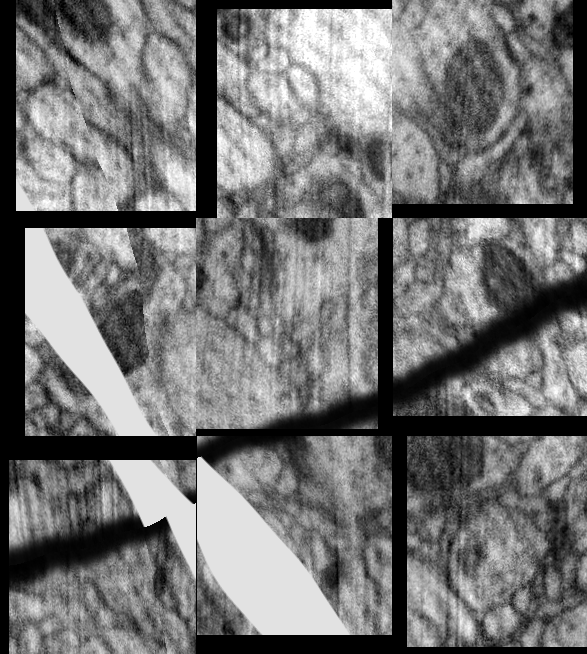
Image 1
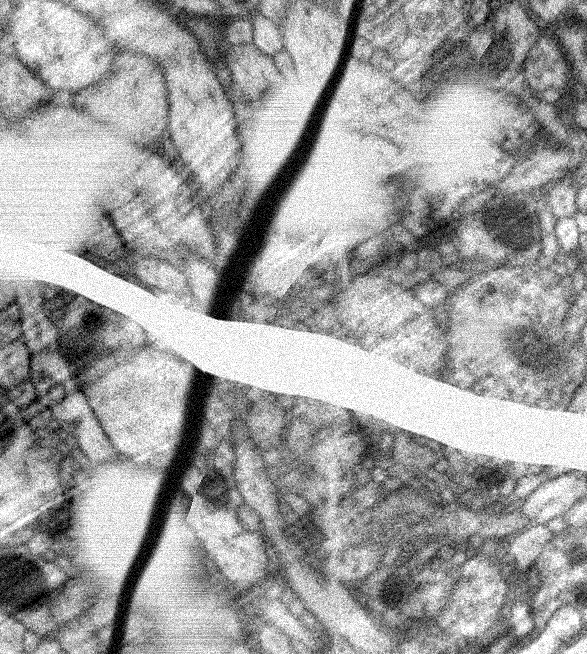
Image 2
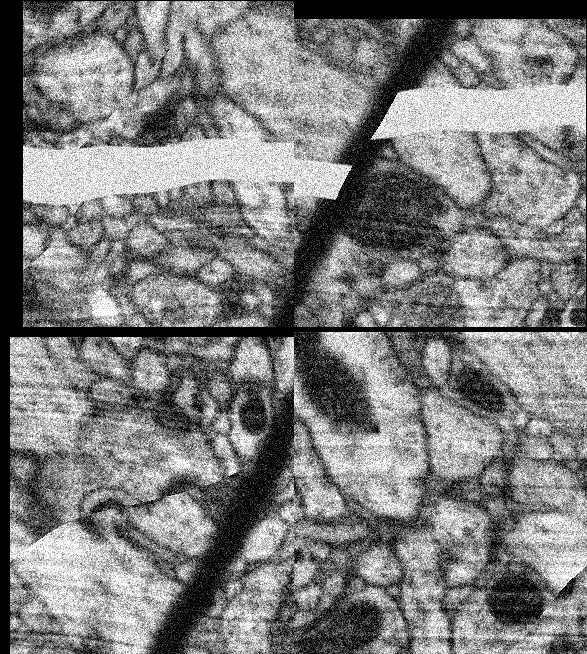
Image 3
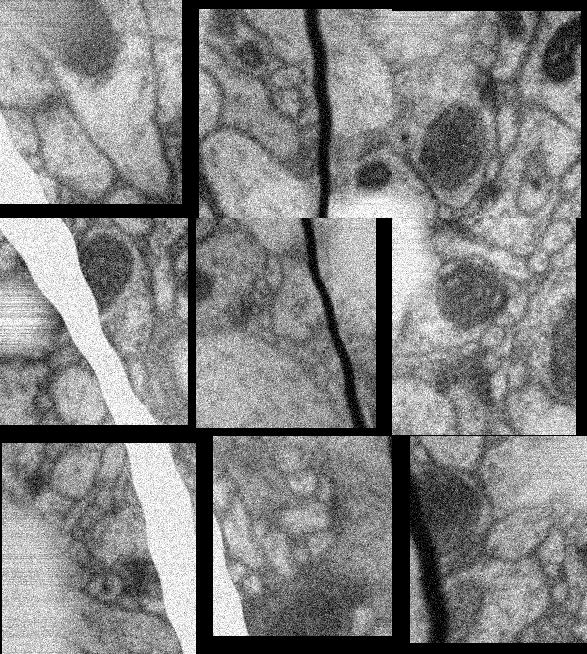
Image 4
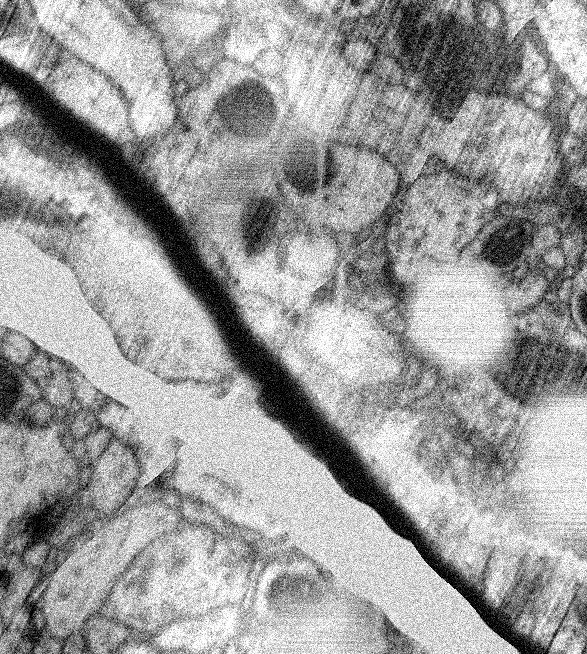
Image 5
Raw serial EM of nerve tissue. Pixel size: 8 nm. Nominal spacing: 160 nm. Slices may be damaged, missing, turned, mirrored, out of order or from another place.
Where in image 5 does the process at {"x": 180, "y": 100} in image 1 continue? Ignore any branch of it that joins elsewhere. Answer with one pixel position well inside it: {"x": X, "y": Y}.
{"x": 77, "y": 106}

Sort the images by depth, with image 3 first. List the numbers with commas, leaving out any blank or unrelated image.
3, 4, 1, 2, 5

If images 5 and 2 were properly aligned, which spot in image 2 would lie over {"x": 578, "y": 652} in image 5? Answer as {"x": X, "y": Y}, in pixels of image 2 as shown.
{"x": 572, "y": 637}

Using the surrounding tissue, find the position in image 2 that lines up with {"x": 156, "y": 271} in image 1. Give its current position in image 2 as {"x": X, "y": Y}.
{"x": 111, "y": 327}

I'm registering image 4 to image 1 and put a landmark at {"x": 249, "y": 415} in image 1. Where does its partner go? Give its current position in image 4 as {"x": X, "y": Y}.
{"x": 268, "y": 398}

